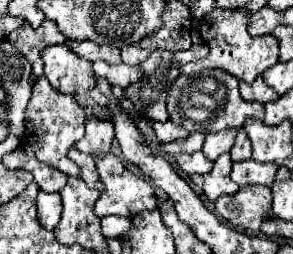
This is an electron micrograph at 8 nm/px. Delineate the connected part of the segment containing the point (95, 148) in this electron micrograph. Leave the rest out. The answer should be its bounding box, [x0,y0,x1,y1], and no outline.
[76,117,114,155]

